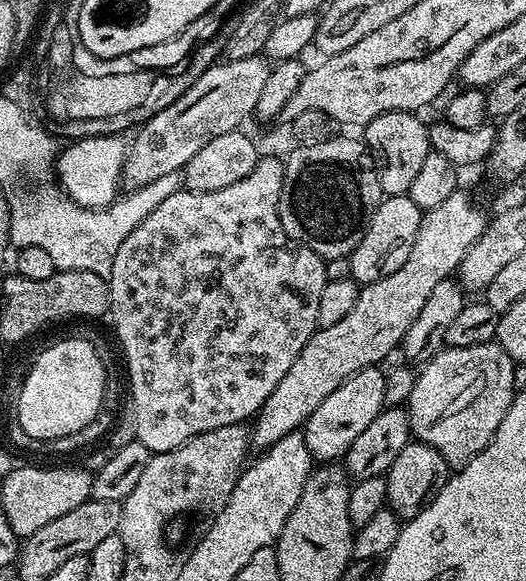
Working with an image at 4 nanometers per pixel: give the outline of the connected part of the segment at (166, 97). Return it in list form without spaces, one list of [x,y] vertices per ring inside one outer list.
[[[226,18],[221,21],[221,29],[217,31],[207,42],[203,42],[193,51],[193,55],[176,69],[172,74],[157,74],[153,77],[153,85],[151,86],[151,94],[147,94],[147,102],[143,102],[143,106],[139,106],[135,112],[127,114],[111,114],[111,118],[75,118],[74,120],[66,120],[60,125],[61,132],[66,136],[66,141],[86,140],[87,138],[99,138],[100,136],[121,136],[125,131],[136,129],[138,126],[147,123],[151,118],[155,118],[155,114],[159,114],[159,110],[167,110],[167,106],[171,106],[171,102],[175,102],[199,81],[203,74],[207,74],[207,70],[212,64],[218,63],[222,59],[225,51],[225,44],[231,38],[233,33],[234,21]]]

